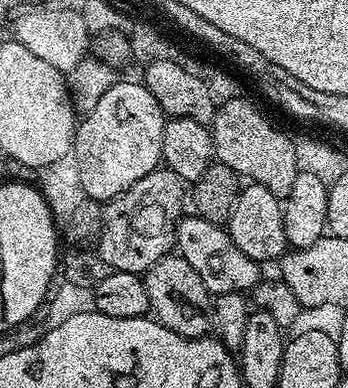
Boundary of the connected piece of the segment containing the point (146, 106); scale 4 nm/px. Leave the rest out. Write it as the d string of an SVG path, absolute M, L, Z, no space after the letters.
M117 80L110 88L110 92L104 93L102 100L98 100L98 104L94 104L94 108L79 119L76 128L74 153L86 198L93 203L97 202L96 204L108 202L122 192L126 192L130 184L142 180L142 176L157 169L162 162L160 153L162 152L162 132L165 121L166 115L163 108L158 104L158 100L154 100L154 96L150 96L143 81Z

